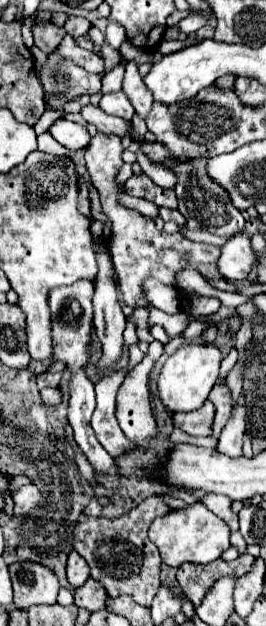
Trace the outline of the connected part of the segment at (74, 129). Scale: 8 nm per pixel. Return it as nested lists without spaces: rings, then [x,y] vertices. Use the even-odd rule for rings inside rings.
[[[58,119],[54,121],[54,125],[50,127],[50,133],[52,137],[66,149],[70,151],[78,151],[78,149],[84,149],[90,141],[90,135],[88,135],[88,129],[84,125],[78,125],[78,123],[72,123],[68,119]]]

